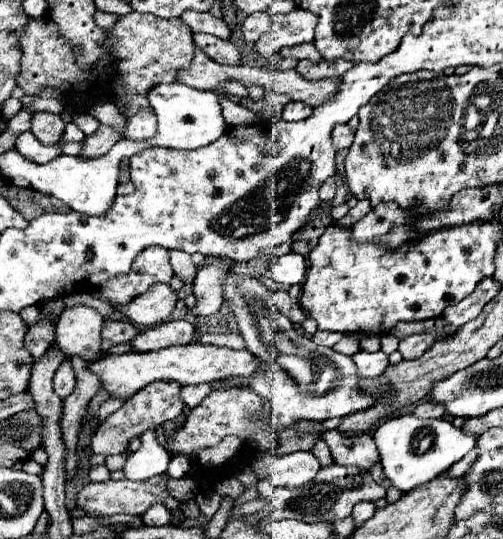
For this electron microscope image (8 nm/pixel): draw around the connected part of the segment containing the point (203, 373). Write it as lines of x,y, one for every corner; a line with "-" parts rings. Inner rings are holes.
187,344
187,346
173,346
163,348
157,352
145,352
145,354
105,354
105,358
99,358
87,366
93,374
99,376
101,388
109,392
111,398
129,398
137,390
145,388
147,384
155,380
173,380
181,386
189,384
203,384
213,380
223,380
229,376
249,376
257,370
255,356
249,350
231,350
231,348
219,348
219,346
205,346
205,344

